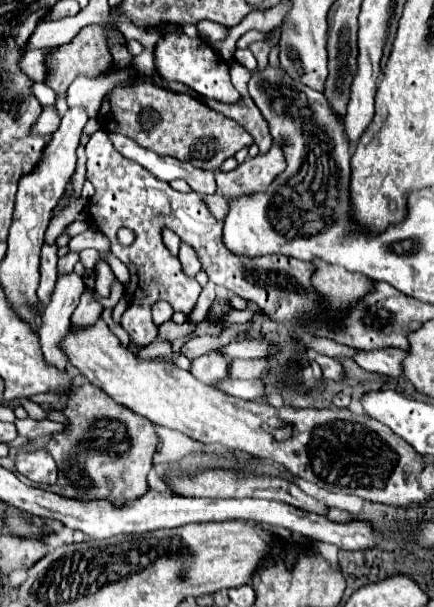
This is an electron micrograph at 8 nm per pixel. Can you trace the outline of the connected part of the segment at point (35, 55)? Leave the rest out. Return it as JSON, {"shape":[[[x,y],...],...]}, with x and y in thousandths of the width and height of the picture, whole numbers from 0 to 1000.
{"shape":[[[99,79],[99,82],[67,82],[58,89],[58,96],[48,96],[48,112],[58,115],[58,122],[67,122],[67,129],[76,132],[104,132],[113,122],[108,112],[108,92],[131,82],[131,79]]]}

